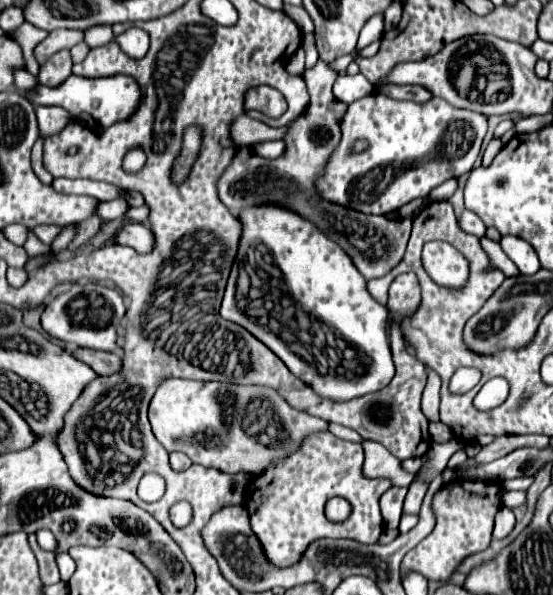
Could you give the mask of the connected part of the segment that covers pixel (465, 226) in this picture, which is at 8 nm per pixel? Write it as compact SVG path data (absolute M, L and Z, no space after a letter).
M465 209L465 211L463 211L463 215L461 215L459 223L461 223L461 229L463 229L463 231L473 233L473 235L477 235L479 239L486 234L487 228L483 225L483 221L479 221L479 217L475 217L473 213L469 213L469 209Z

